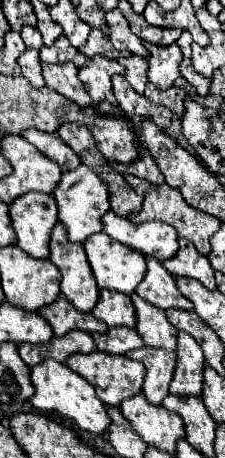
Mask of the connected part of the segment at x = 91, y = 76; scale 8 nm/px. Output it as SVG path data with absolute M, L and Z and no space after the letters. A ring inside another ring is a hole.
M93 56L89 66L79 68L79 80L83 82L95 104L111 102L115 104L115 108L119 108L119 102L115 100L111 90L113 74L123 74L123 66L117 60L109 60L105 56Z

